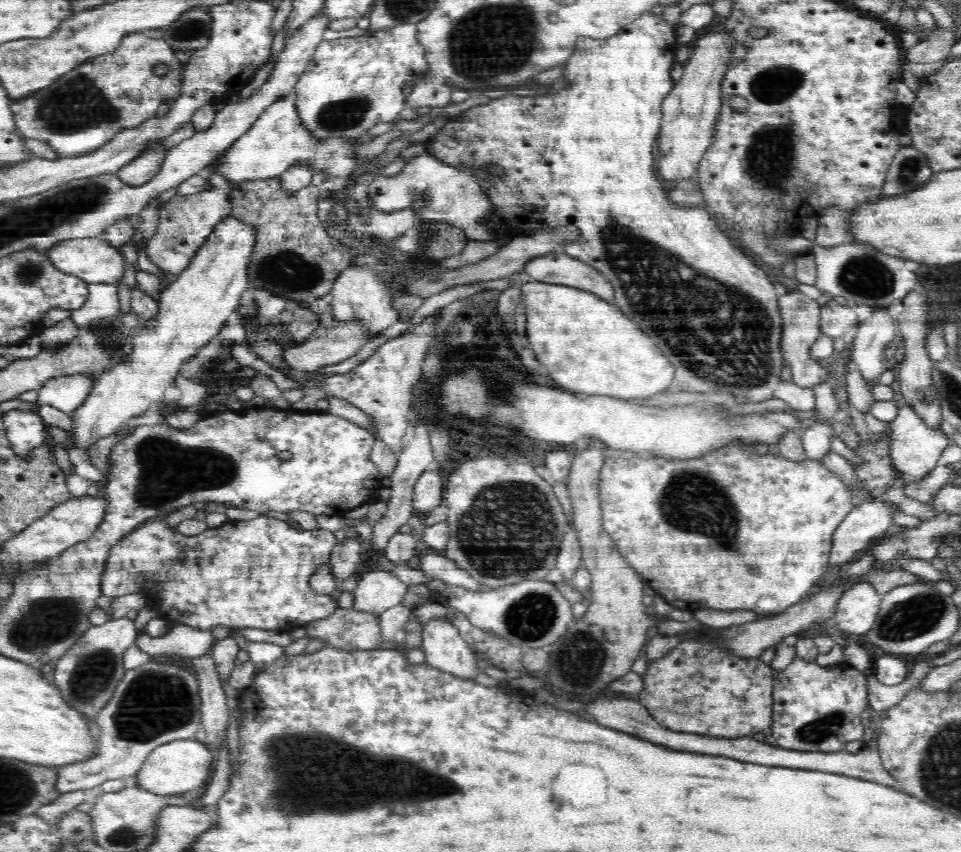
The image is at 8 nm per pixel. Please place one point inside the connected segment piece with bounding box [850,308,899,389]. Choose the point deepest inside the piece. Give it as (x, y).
(870, 336)

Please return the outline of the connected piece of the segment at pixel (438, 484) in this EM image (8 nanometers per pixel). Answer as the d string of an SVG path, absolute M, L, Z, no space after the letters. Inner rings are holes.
M434 467L426 469L414 485L412 502L415 513L424 516L440 510L444 490L444 483L437 470Z

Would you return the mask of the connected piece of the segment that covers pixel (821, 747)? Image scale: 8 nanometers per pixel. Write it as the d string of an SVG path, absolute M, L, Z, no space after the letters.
M796 657L784 670L775 670L773 678L770 736L764 738L763 744L801 752L840 752L845 750L846 743L862 740L865 729L862 725L862 712L870 706L866 675L854 670L844 672L840 664L824 667L814 661L806 662Z

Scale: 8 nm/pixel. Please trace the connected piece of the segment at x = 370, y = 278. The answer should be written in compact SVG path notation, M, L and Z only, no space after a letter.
M351 265L333 282L330 293L332 301L329 304L334 320L338 323L347 323L354 319L362 321L368 327L368 340L399 321L398 313L390 304L391 290L375 268Z

